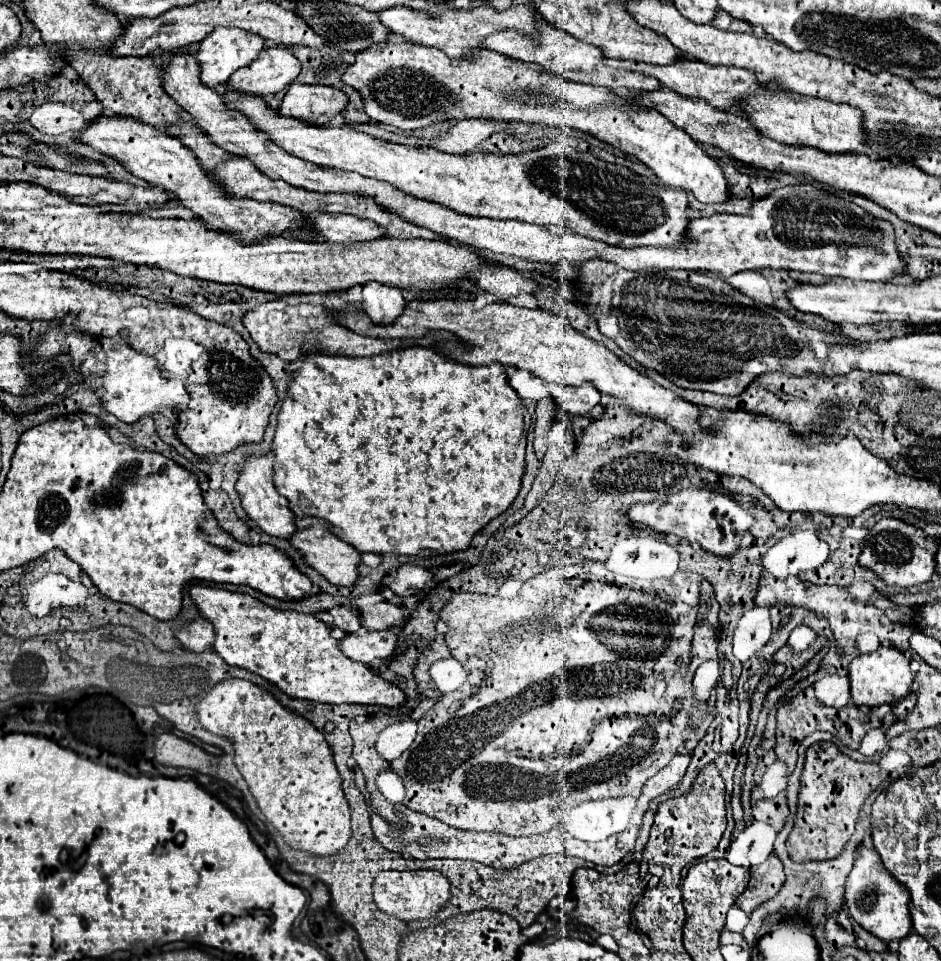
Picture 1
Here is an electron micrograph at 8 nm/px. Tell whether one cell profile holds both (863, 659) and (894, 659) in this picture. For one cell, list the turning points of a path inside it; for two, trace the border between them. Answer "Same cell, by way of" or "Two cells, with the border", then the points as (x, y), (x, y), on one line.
Same cell, by way of (885, 659)

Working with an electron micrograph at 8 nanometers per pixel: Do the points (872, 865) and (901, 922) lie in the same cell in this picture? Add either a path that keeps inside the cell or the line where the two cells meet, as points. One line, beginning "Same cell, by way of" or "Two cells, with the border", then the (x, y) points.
Same cell, by way of (898, 900), (899, 920)

